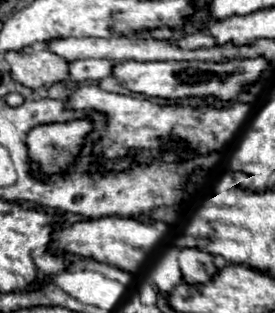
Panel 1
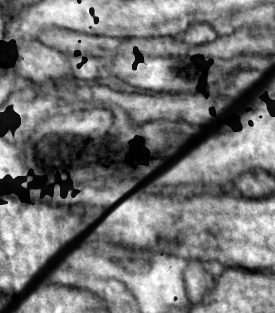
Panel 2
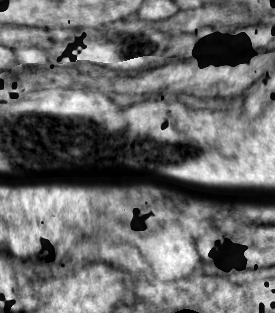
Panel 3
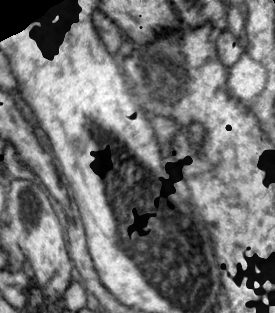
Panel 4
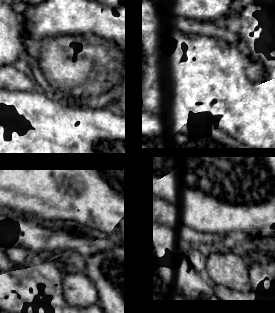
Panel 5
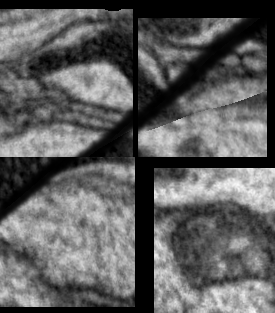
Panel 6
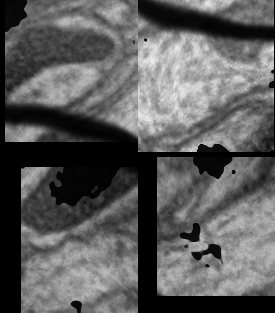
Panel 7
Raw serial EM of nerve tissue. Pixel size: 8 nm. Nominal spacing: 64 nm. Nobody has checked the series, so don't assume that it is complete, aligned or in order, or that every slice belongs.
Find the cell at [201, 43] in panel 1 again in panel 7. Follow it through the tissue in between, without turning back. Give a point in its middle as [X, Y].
[114, 8]

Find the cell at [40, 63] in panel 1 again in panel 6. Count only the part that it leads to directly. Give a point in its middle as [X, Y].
[20, 87]

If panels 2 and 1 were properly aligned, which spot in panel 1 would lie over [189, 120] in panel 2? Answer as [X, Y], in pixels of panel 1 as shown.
[183, 124]

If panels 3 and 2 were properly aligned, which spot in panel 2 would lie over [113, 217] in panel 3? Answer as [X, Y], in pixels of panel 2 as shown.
[102, 258]

